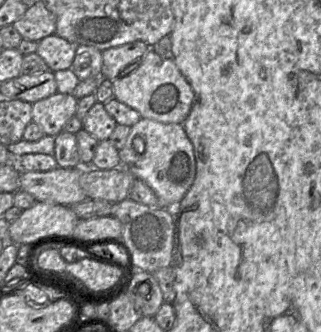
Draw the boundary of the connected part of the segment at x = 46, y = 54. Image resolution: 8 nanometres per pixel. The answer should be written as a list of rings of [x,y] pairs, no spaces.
[[[52,34],[38,41],[36,53],[48,65],[49,71],[71,69],[77,44]]]

